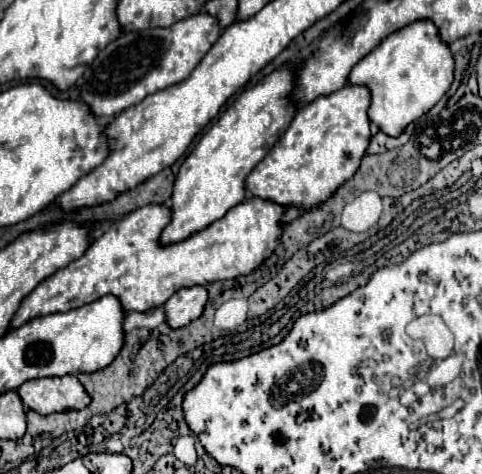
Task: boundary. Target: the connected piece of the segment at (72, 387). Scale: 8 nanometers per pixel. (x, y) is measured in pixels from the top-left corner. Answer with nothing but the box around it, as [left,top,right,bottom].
[17,375,91,415]

